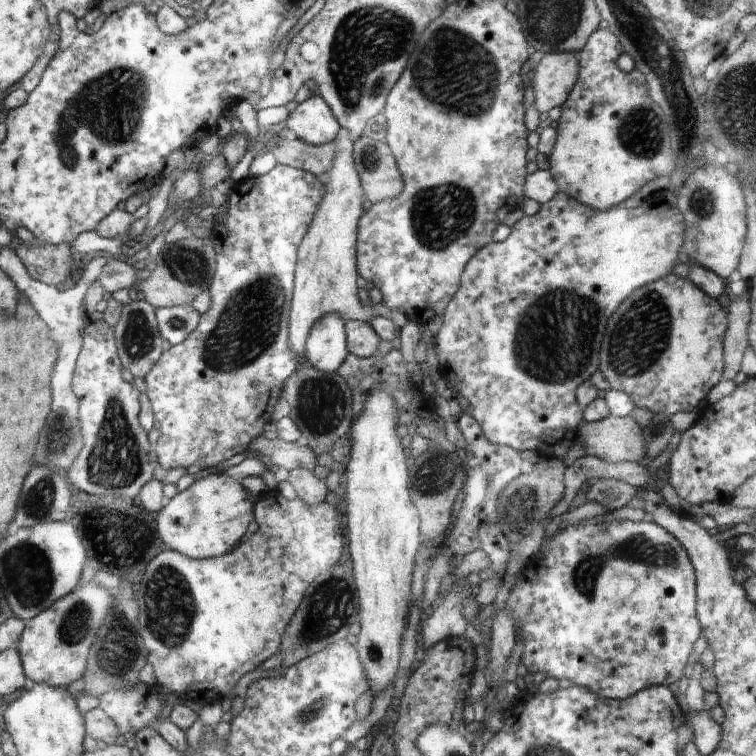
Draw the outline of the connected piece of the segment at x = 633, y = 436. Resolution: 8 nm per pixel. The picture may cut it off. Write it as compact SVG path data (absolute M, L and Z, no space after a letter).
M608 415L601 421L587 422L583 426L583 442L593 456L611 463L642 460L646 456L646 439L634 417Z

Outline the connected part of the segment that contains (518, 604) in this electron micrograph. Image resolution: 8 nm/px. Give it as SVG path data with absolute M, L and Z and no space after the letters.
M640 519L638 521L613 521L611 523L596 523L593 520L577 520L578 524L568 526L556 536L550 538L551 547L548 552L536 551L532 556L533 568L530 566L521 571L516 579L514 590L510 594L510 598L506 602L505 608L511 612L511 615L517 620L522 628L522 636L524 636L524 653L521 659L528 671L534 673L545 672L546 676L552 678L568 678L574 684L586 686L591 691L596 690L596 694L600 694L602 698L618 698L624 700L632 694L636 694L646 686L652 684L661 684L670 686L674 684L678 678L682 678L682 670L690 658L692 646L694 642L700 638L700 627L696 615L698 612L696 602L696 577L695 569L692 566L690 555L686 548L682 548L682 543L670 534L663 527L656 523L650 522L648 519Z

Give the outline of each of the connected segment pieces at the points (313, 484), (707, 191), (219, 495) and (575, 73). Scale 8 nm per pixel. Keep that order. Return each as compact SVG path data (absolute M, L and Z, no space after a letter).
M304 467L292 469L287 481L306 504L318 504L325 500L327 486L324 479L319 479L314 471Z
M704 144L704 156L710 166L696 170L678 194L677 207L687 222L687 237L684 238L684 252L690 262L720 275L725 281L735 276L742 260L744 241L747 236L747 203L743 187L738 180L716 166L714 144Z
M204 472L196 477L192 486L179 491L160 510L156 518L158 534L164 544L172 550L188 554L190 558L223 556L240 544L252 516L255 516L256 501L257 498L250 496L248 490L230 475Z
M551 52L545 54L531 73L533 104L540 113L566 104L579 78L578 54Z

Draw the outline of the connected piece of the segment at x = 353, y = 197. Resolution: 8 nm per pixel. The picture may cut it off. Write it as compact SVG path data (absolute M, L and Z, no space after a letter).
M341 128L336 141L339 144L339 153L327 173L330 178L325 183L324 196L319 202L319 209L306 236L298 247L296 298L292 298L292 354L298 363L305 361L307 338L322 318L340 315L345 322L368 323L379 316L389 319L392 316L391 309L383 302L362 306L362 302L358 300L356 246L359 222L362 212L366 211L362 210L364 178L359 178L360 166L355 166L355 162L352 162L354 138L349 130Z

